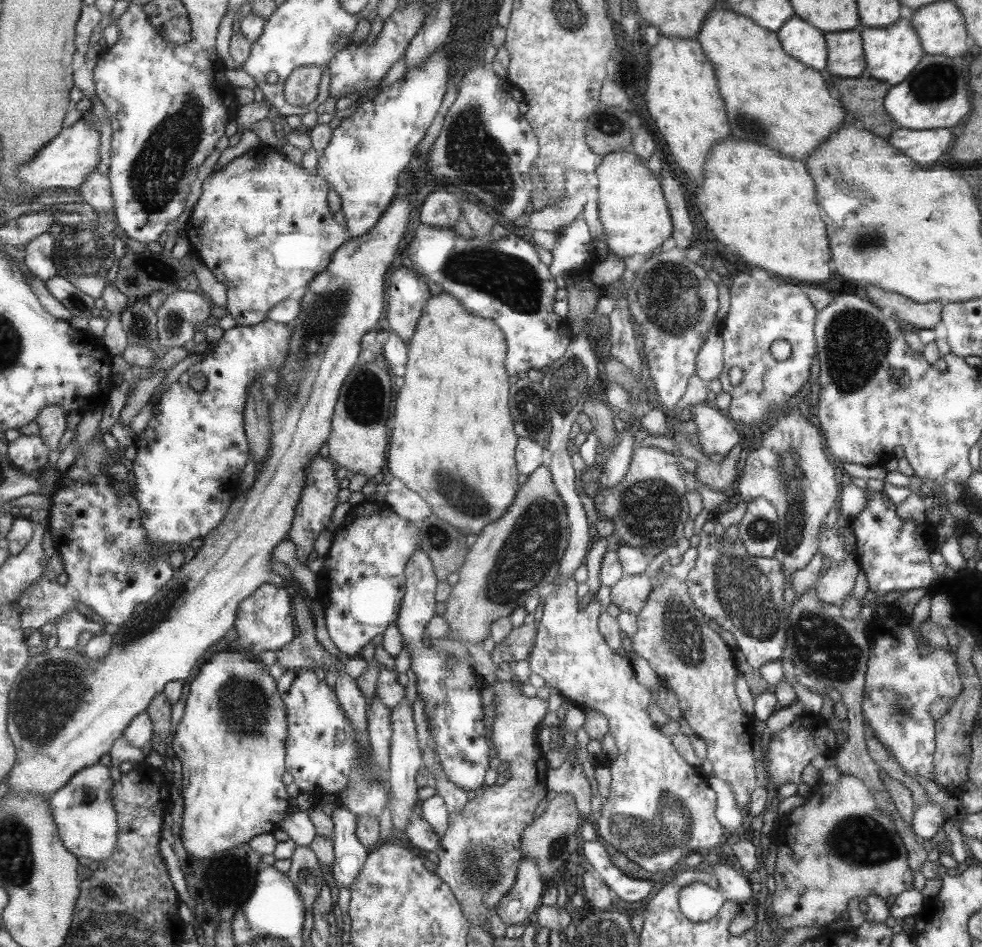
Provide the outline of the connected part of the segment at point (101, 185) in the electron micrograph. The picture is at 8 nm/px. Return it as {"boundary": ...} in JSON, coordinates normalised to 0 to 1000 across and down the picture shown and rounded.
{"boundary":[[[95,182],[91,190],[79,202],[87,213],[99,224],[108,225],[109,228],[115,228],[117,218],[115,203],[113,202],[114,192],[110,185],[103,182]]]}

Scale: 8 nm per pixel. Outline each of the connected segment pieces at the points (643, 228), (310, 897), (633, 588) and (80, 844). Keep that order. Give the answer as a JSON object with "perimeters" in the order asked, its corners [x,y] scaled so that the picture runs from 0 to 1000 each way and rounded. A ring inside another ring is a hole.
{"perimeters":[[[[634,158],[612,165],[609,171],[608,185],[608,224],[610,234],[614,239],[616,258],[620,266],[628,270],[645,270],[645,268],[661,268],[675,253],[683,249],[683,228],[679,226],[677,211],[673,207],[671,192],[663,186],[659,177],[655,177],[647,163]]],[[[301,892],[295,910],[296,916],[291,924],[298,930],[298,936],[305,943],[311,962],[317,964],[317,958],[330,935],[326,912],[314,893]]],[[[658,604],[634,608],[621,620],[621,637],[632,646],[649,649],[664,622],[664,610]]],[[[97,807],[78,815],[78,818],[61,835],[55,836],[51,848],[55,857],[58,872],[66,893],[76,904],[93,906],[93,908],[109,908],[118,899],[122,870],[118,850],[115,847],[113,813],[105,807]]]]}

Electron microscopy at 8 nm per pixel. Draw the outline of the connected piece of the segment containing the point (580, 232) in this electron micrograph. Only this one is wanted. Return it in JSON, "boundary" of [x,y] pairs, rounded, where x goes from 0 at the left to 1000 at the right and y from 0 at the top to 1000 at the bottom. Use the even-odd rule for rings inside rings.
{"boundary":[[[587,230],[578,237],[559,268],[561,291],[571,291],[573,285],[590,284],[603,270],[601,256],[595,230]]]}

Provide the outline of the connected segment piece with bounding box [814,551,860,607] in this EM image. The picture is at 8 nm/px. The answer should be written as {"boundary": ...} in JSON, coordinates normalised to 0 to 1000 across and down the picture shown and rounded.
{"boundary":[[[870,582],[852,596],[847,596],[830,617],[832,631],[836,636],[854,641],[870,621],[871,607],[875,604],[874,590]]]}

